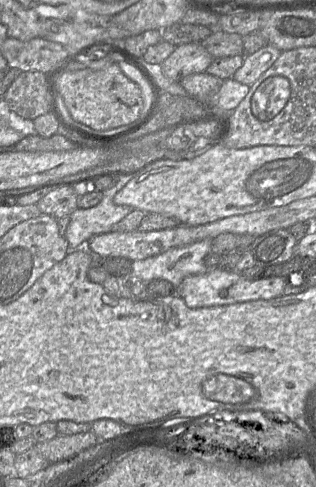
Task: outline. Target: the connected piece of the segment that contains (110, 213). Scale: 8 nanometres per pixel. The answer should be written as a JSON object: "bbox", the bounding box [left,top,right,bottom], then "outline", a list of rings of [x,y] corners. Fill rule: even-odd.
{"bbox":[65,173,134,250],"outline":[[[134,173],[118,175],[116,182],[105,189],[103,198],[94,207],[82,209],[77,208],[70,215],[70,223],[65,232],[71,250],[89,249],[90,239],[98,234],[112,231],[112,227],[124,219],[133,207],[128,205],[117,205],[114,202],[116,193],[121,190],[134,176]]]}

